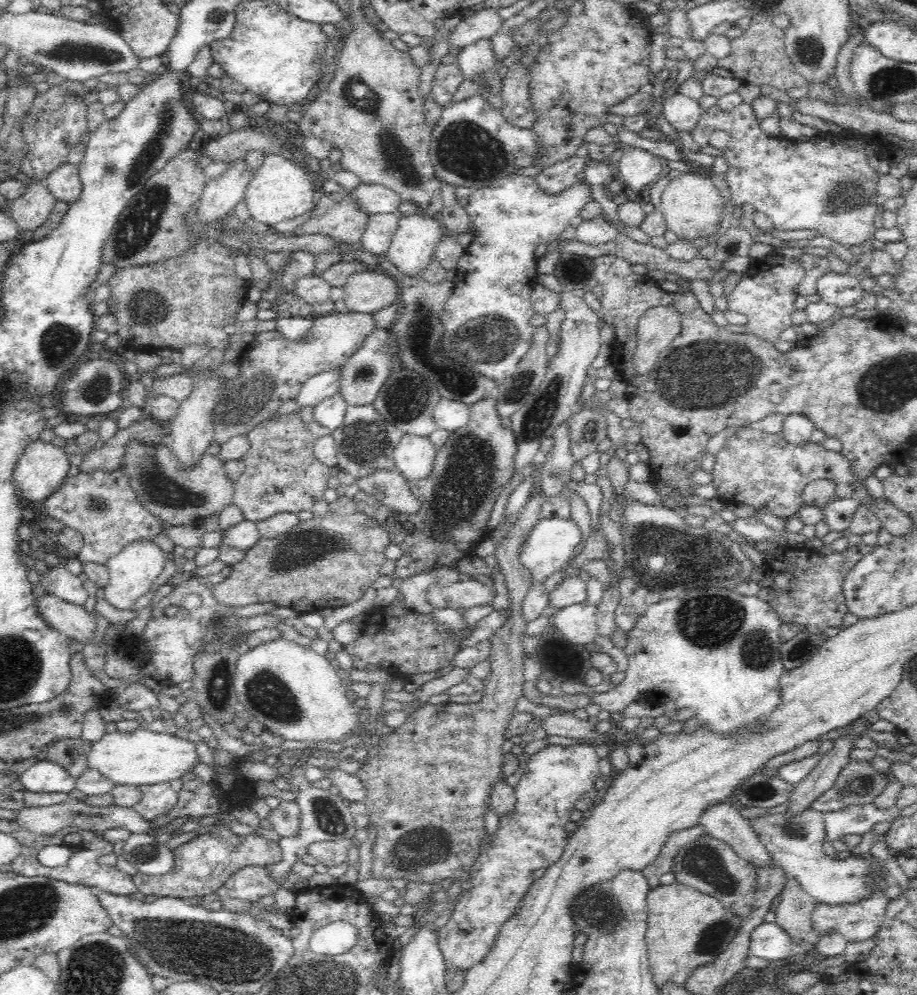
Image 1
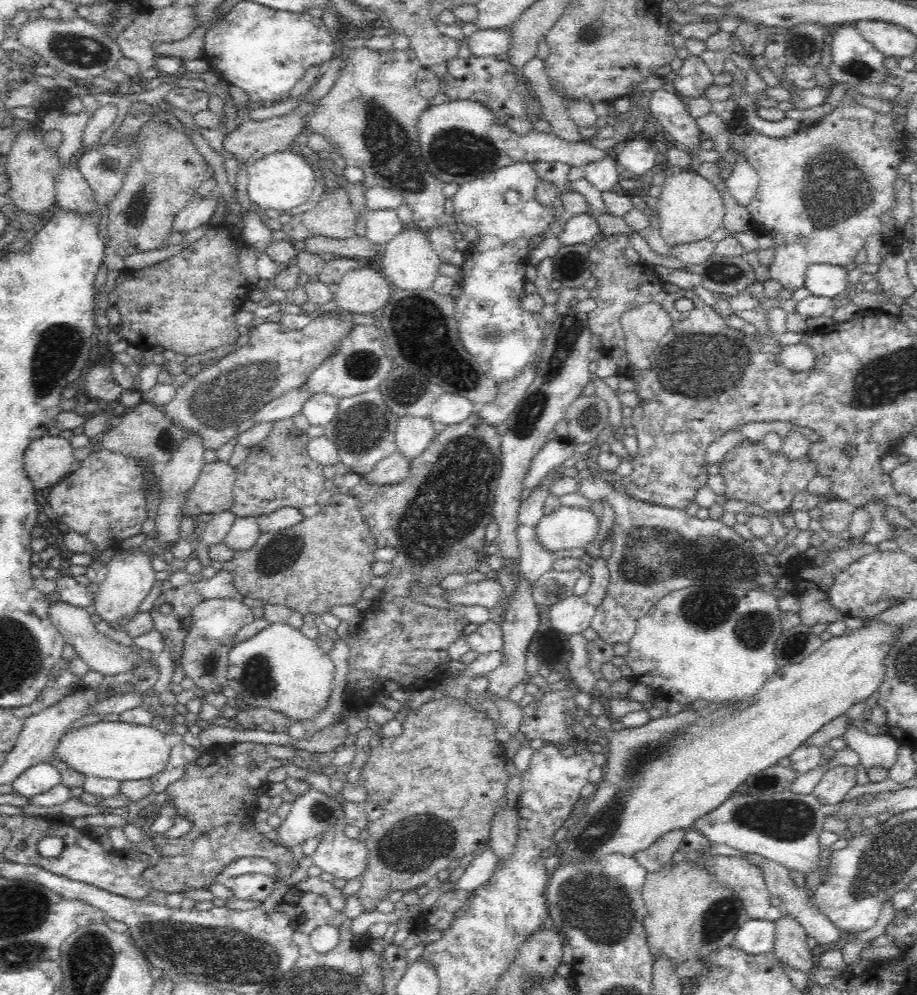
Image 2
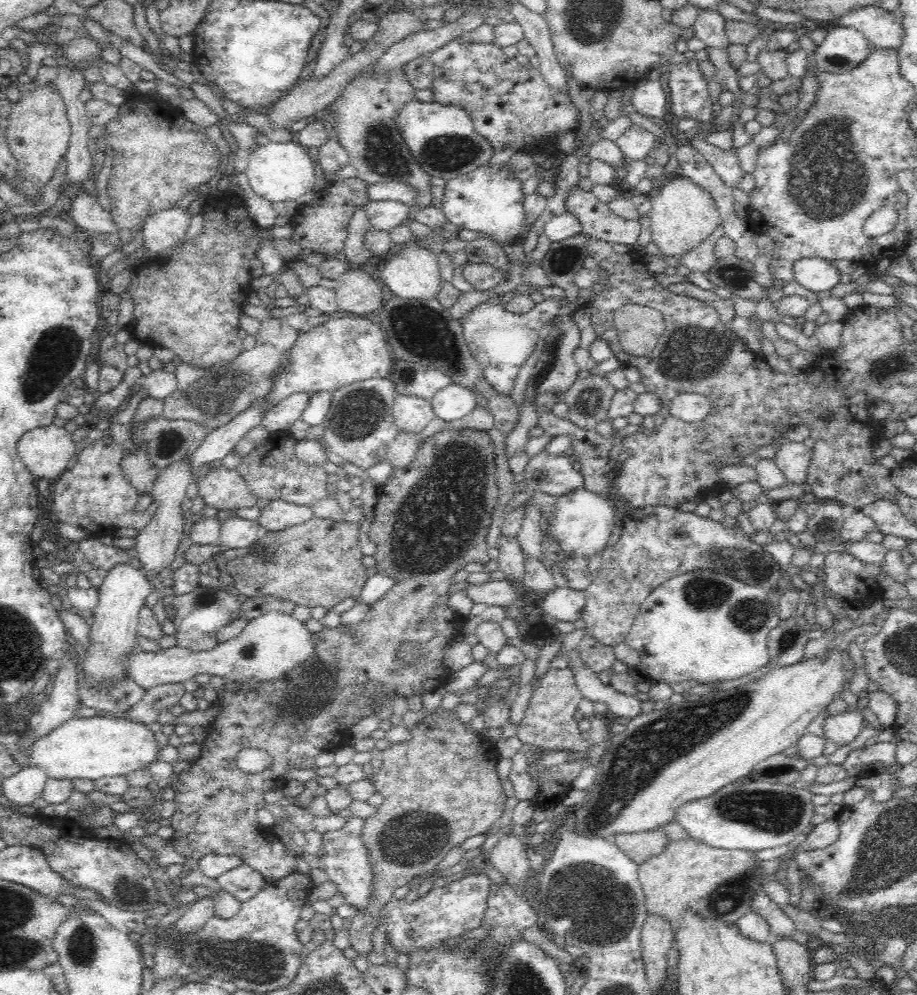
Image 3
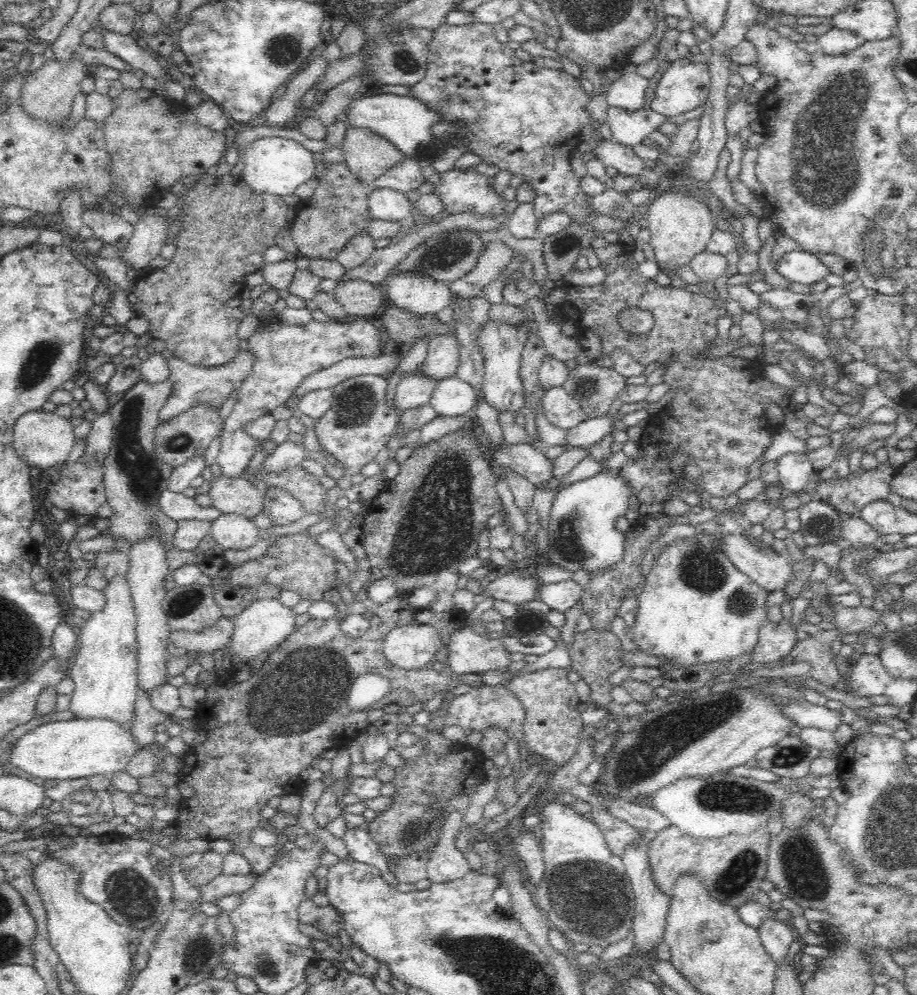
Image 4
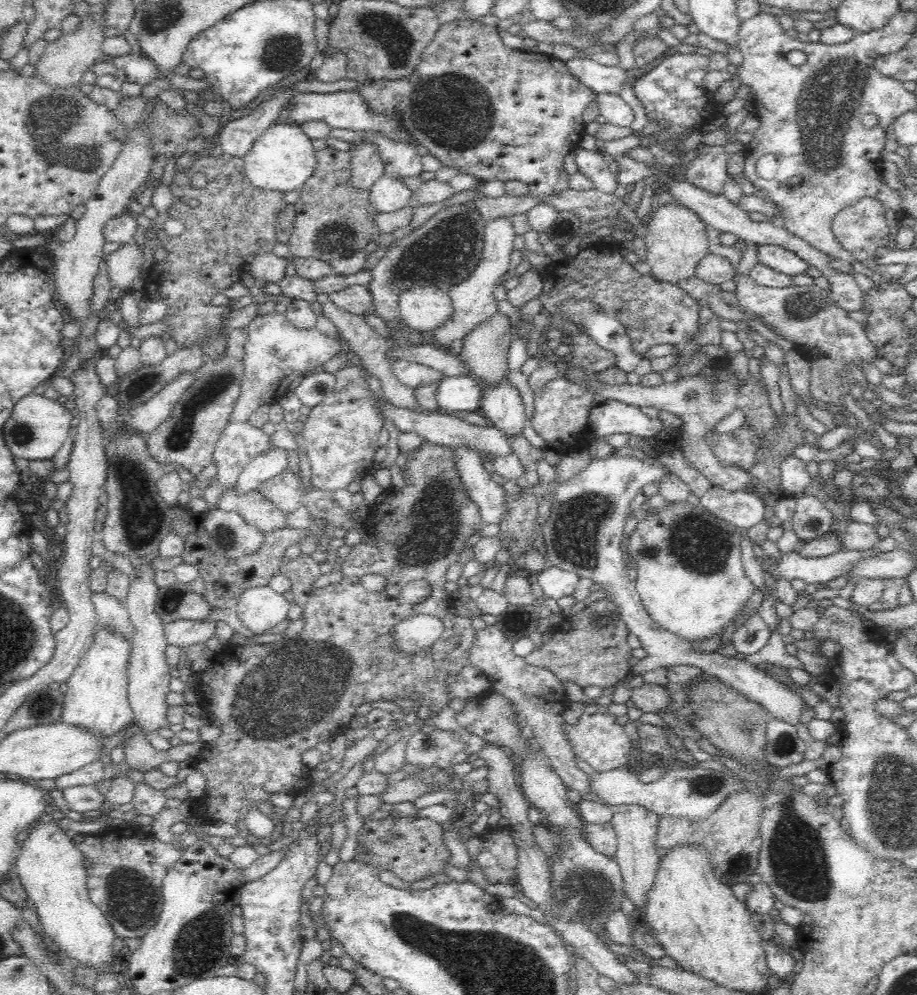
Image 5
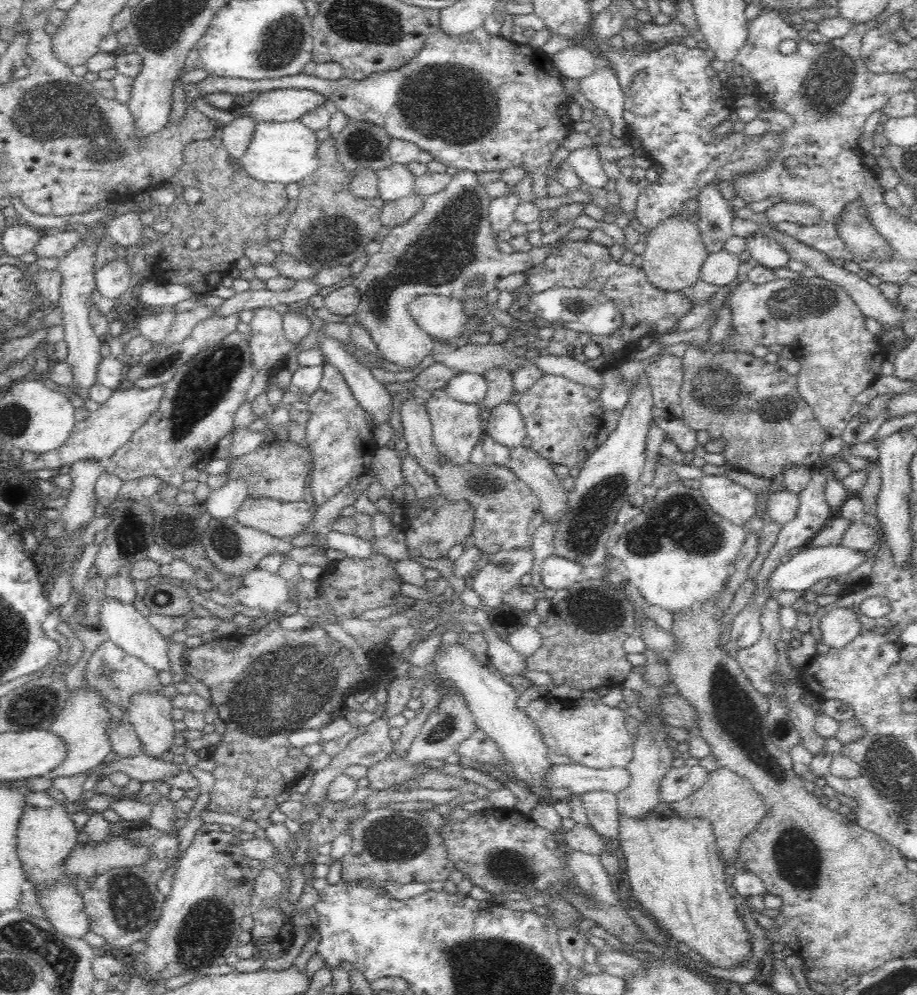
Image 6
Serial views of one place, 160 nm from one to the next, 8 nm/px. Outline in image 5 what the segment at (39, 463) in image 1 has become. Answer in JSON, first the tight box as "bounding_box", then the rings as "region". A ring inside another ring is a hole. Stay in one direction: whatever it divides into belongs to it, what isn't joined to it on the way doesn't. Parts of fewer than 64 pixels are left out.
{"bounding_box":[3,392,72,460],"region":[[[34,392],[19,400],[3,428],[3,437],[10,452],[26,460],[50,460],[62,448],[72,428],[70,407],[50,400],[40,392]]]}

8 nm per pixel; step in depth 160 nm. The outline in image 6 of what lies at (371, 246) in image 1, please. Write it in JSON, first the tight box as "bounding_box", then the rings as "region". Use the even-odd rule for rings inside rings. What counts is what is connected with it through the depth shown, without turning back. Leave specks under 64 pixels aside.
{"bounding_box":[377,163,414,204],"region":[[[393,163],[392,166],[377,171],[377,193],[383,204],[390,204],[410,196],[414,187],[414,175],[404,164]]]}

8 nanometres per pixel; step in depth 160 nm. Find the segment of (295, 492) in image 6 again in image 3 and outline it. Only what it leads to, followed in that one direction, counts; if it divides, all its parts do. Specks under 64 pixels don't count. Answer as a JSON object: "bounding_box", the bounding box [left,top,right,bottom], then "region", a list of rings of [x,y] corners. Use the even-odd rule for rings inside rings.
{"bounding_box":[257,500,313,532],"region":[[[273,500],[264,505],[257,521],[262,532],[280,532],[285,528],[302,524],[313,516],[312,507],[303,507],[289,501]]]}

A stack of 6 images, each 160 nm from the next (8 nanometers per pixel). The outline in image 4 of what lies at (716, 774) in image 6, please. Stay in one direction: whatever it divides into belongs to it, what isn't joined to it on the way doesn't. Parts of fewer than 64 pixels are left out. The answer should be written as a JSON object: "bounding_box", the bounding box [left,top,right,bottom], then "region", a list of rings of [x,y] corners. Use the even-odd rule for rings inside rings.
{"bounding_box":[646,825,771,912],"region":[[[674,825],[669,827],[653,836],[646,854],[648,855],[650,873],[652,873],[652,881],[664,895],[670,897],[671,900],[677,880],[684,875],[694,875],[706,887],[706,891],[712,899],[732,905],[736,912],[743,904],[755,900],[754,895],[761,890],[761,883],[767,880],[767,856],[771,838],[765,828],[760,828],[760,832],[756,832],[752,836],[736,835],[728,836],[724,840],[700,840],[685,835]]]}

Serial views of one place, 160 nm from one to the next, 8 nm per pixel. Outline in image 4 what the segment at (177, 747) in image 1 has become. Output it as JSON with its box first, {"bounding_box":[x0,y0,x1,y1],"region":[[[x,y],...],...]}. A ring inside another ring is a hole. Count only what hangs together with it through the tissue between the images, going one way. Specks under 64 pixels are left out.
{"bounding_box":[9,718,142,780],"region":[[[106,718],[66,719],[40,725],[22,735],[13,748],[9,762],[18,766],[20,770],[24,770],[33,779],[74,780],[96,775],[110,778],[116,772],[124,771],[140,749],[142,749],[142,746],[132,736],[129,725],[120,724]]]}

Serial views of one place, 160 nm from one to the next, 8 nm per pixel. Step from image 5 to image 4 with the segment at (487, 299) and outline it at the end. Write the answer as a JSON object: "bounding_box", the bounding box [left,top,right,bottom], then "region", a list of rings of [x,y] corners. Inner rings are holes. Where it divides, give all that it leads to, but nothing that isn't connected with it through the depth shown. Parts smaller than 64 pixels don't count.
{"bounding_box":[412,241,512,384],"region":[[[494,241],[481,252],[477,265],[468,273],[448,282],[451,294],[457,296],[483,296],[482,288],[495,280],[498,272],[512,260],[512,249],[504,243]],[[455,333],[438,335],[429,342],[428,356],[425,361],[412,370],[416,375],[430,379],[436,384],[456,376],[459,366],[459,348]]]}

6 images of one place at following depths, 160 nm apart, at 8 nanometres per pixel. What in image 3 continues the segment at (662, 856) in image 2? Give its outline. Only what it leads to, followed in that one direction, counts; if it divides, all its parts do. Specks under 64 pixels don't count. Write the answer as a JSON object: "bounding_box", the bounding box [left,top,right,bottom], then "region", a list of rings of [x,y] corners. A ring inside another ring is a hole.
{"bounding_box":[612,830,670,865],"region":[[[658,830],[646,834],[622,834],[616,836],[612,843],[641,865],[650,860],[650,857],[662,854],[666,845],[670,844],[670,839],[664,830]]]}

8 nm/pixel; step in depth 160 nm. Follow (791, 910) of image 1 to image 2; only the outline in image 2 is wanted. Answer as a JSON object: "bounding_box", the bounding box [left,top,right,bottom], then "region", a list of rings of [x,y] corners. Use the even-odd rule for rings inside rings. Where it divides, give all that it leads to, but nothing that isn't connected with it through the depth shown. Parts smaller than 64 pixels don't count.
{"bounding_box":[774,912,812,974],"region":[[[782,912],[775,923],[774,957],[788,966],[810,974],[812,952],[806,945],[807,932],[791,914]]]}

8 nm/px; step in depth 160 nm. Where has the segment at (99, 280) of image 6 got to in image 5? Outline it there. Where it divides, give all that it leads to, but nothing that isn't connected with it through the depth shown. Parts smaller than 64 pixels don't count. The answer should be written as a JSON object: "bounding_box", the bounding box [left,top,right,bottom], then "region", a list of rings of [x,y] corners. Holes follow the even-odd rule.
{"bounding_box":[104,240,145,292],"region":[[[134,240],[128,244],[122,244],[104,260],[110,282],[113,286],[118,286],[127,292],[131,289],[132,282],[140,276],[145,260],[143,244],[137,244]]]}

